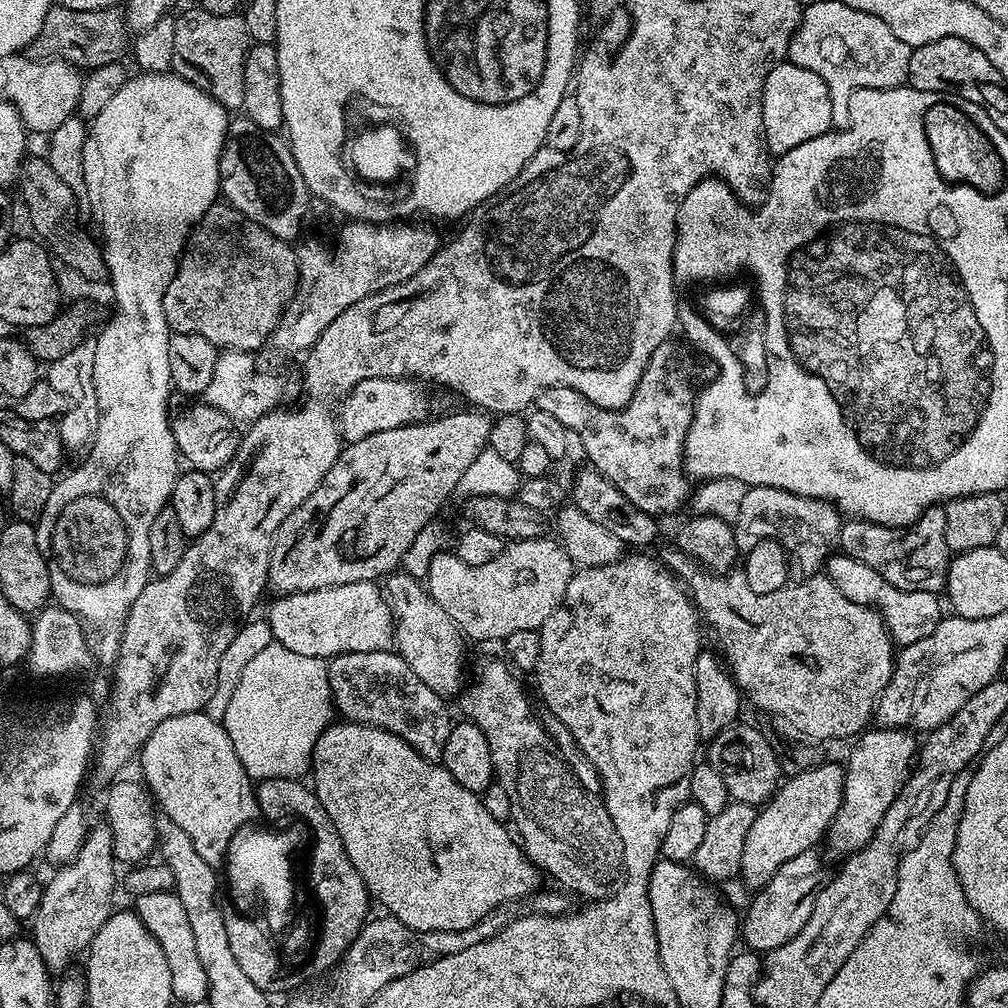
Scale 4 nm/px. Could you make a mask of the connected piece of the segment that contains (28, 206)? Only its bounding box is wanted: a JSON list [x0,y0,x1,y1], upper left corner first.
[18,158,106,281]

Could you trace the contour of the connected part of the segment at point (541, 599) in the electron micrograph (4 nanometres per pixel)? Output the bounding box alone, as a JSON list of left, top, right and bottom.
[426,539,574,642]

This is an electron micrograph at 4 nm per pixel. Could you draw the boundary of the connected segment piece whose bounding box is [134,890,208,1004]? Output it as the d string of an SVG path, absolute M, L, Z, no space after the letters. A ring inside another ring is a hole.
M175 891L142 894L135 897L134 904L137 918L146 926L146 930L150 930L150 934L154 934L162 946L162 954L166 954L173 997L184 1004L205 1003L208 1000L206 970L202 966L202 958L198 958L198 949L194 947L194 934L186 918L186 910L182 902L178 902Z

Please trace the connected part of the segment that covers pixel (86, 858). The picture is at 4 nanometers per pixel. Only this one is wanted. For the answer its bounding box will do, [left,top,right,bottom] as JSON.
[30,826,118,973]

